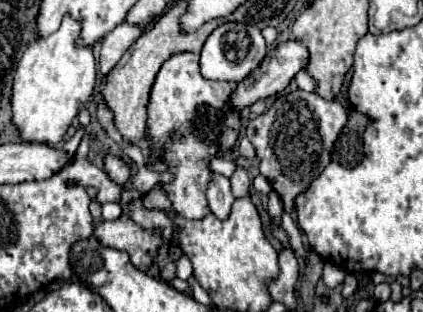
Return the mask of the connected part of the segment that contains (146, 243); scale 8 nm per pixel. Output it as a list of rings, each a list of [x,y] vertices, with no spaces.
[[[122,215],[116,221],[102,221],[96,227],[94,237],[108,247],[126,251],[136,269],[152,277],[158,277],[156,249],[162,245],[162,239],[136,225],[130,217]]]

